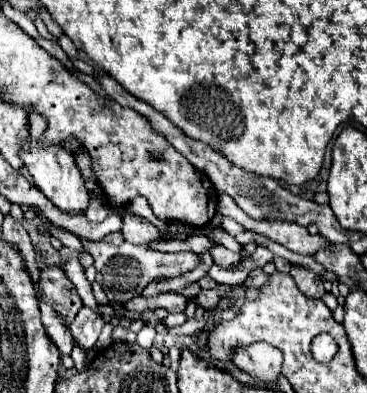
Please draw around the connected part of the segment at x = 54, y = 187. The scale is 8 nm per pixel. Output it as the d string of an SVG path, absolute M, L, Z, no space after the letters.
M29 114L29 142L27 142L27 146L23 146L23 162L25 162L27 170L29 170L29 176L31 176L33 184L61 212L83 214L87 210L87 206L89 206L89 196L87 196L87 190L83 186L81 170L75 166L73 154L67 152L61 144L43 150L43 146L39 146L39 134L43 134L43 118L39 118L39 114Z

